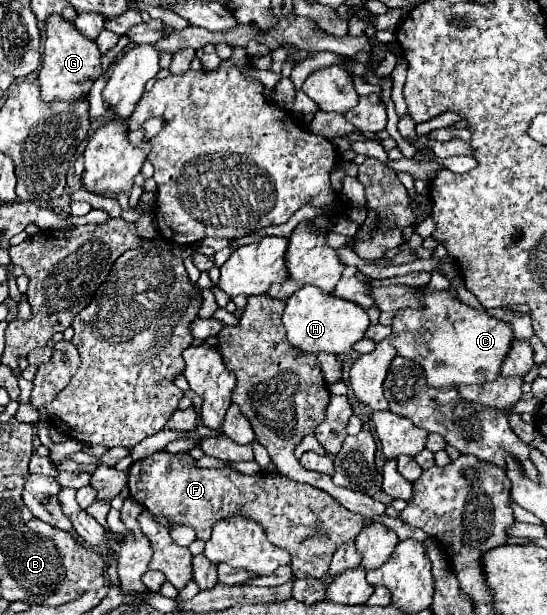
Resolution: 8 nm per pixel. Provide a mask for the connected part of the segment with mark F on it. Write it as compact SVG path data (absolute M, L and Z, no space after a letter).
M161 450L135 462L129 470L127 486L135 502L153 514L165 516L171 524L191 526L203 542L211 538L211 528L221 518L237 514L255 520L263 526L271 544L291 554L295 578L321 578L327 574L337 548L355 540L365 526L359 514L349 512L331 494L315 486L289 480L277 472L245 476L233 468L201 468L189 452L171 454Z

